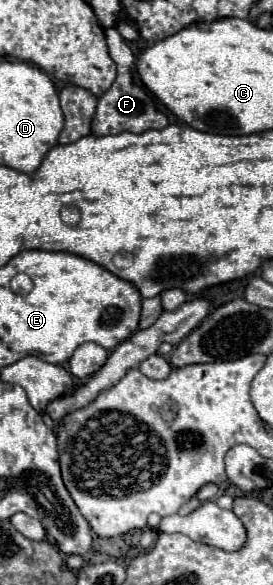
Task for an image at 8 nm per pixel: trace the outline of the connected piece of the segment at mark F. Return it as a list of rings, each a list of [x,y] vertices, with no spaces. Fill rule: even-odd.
[[[107,29],[107,45],[113,61],[117,63],[117,79],[115,83],[105,91],[105,95],[99,99],[97,113],[93,117],[93,135],[115,135],[121,131],[147,131],[147,129],[161,129],[169,125],[167,115],[159,109],[159,103],[155,95],[139,87],[133,79],[133,65],[135,57],[131,49],[127,47],[125,39],[117,33],[117,29]]]

